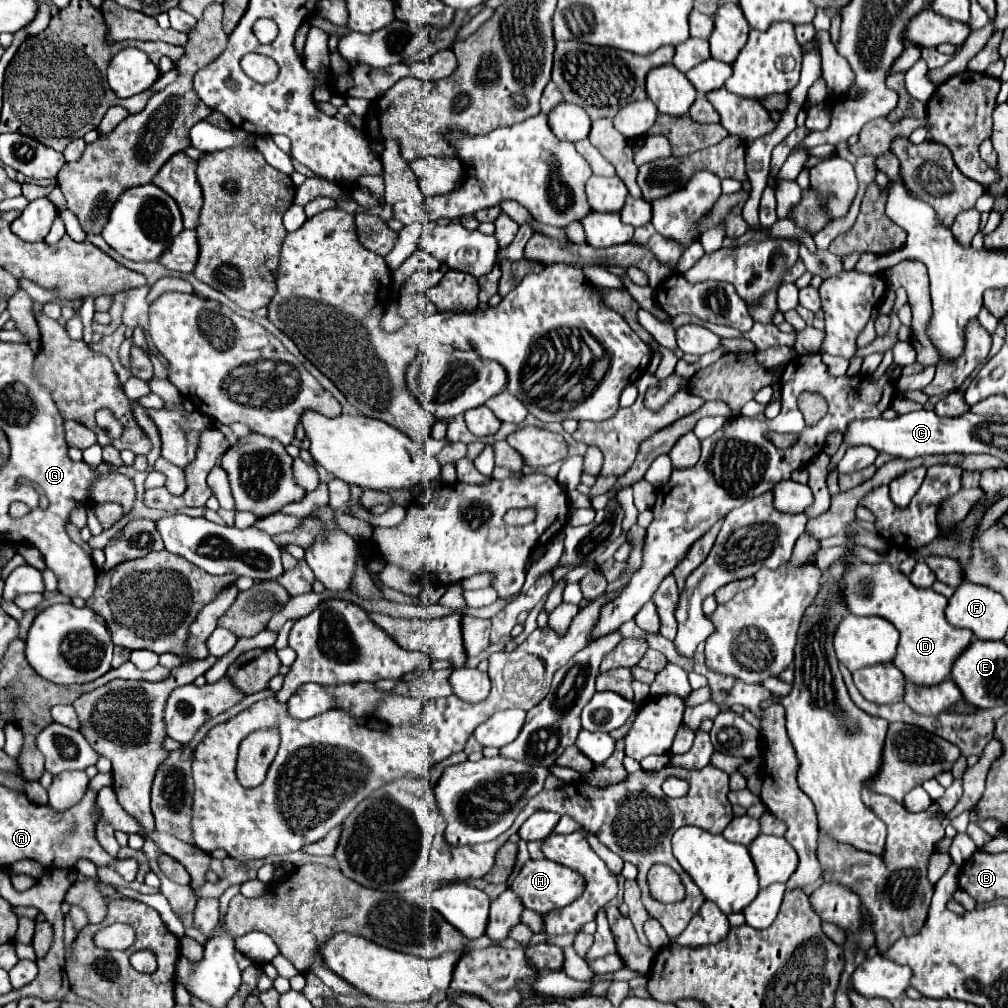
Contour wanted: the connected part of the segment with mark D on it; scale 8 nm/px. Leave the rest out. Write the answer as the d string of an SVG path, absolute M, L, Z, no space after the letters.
M859 563L851 565L851 571L843 575L843 583L839 583L839 591L843 601L847 603L847 611L857 617L883 617L895 625L901 639L897 645L897 655L893 659L895 667L919 685L935 685L943 679L949 679L953 661L965 651L971 643L973 633L967 629L957 629L947 623L945 607L947 599L933 589L917 589L909 577L905 577L899 569L889 563Z

